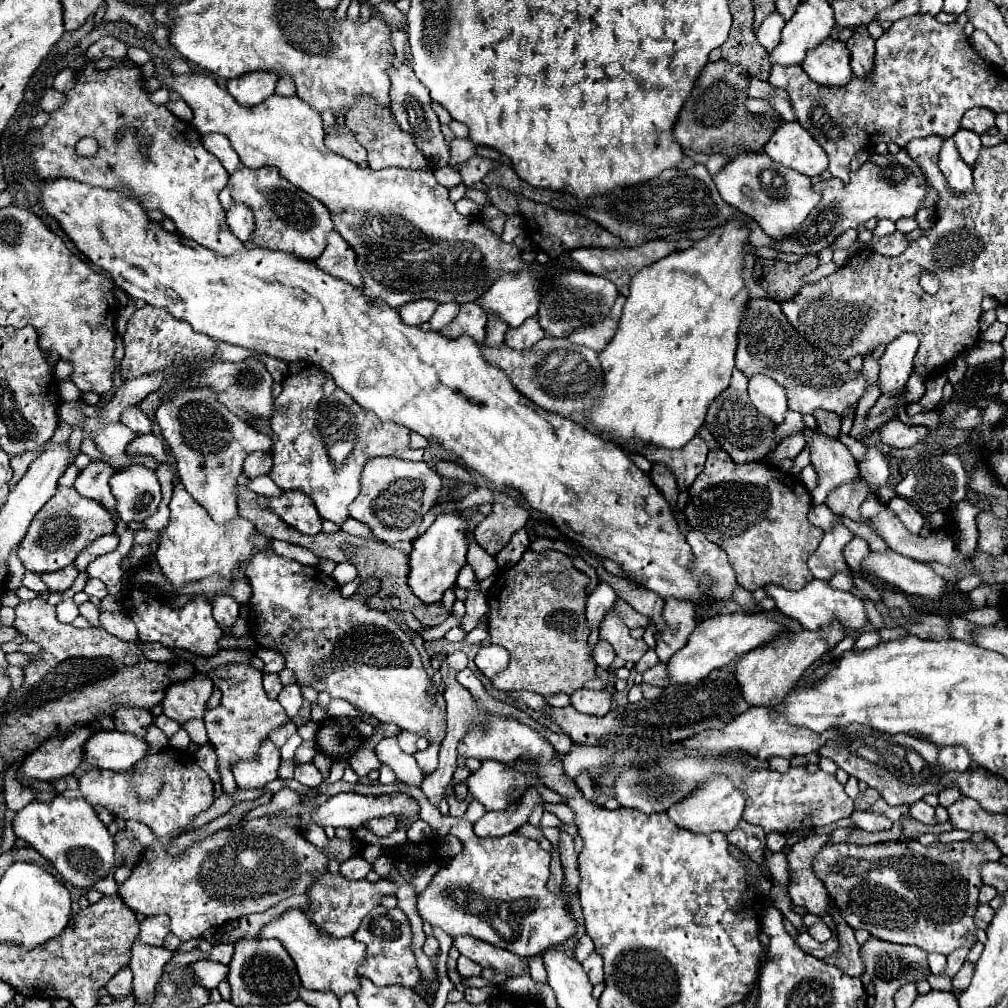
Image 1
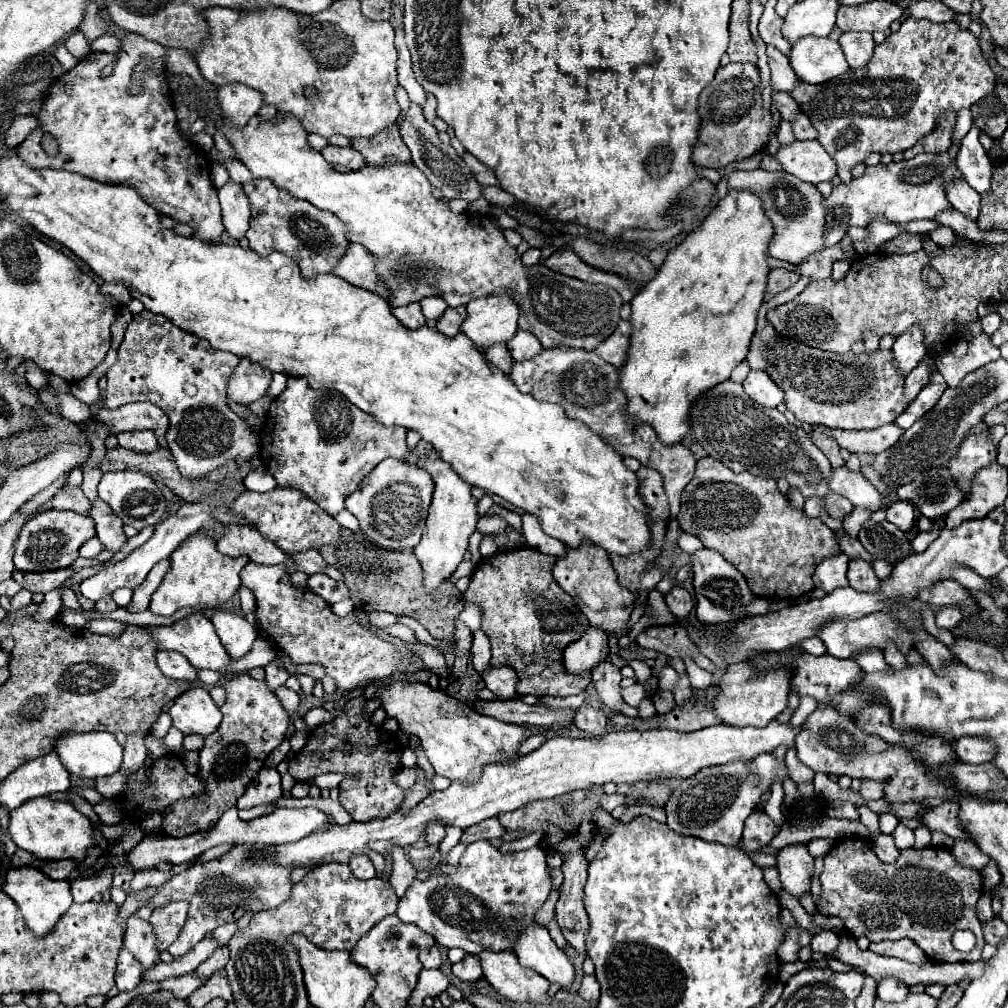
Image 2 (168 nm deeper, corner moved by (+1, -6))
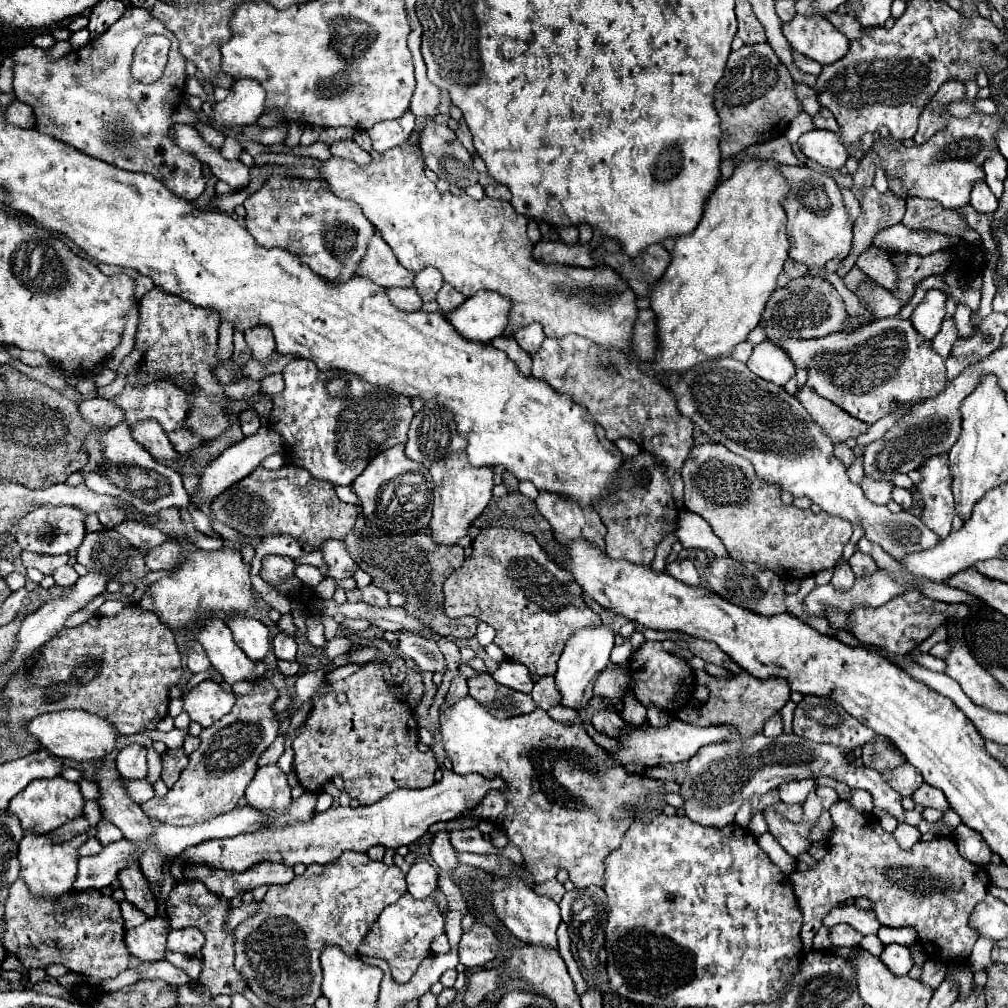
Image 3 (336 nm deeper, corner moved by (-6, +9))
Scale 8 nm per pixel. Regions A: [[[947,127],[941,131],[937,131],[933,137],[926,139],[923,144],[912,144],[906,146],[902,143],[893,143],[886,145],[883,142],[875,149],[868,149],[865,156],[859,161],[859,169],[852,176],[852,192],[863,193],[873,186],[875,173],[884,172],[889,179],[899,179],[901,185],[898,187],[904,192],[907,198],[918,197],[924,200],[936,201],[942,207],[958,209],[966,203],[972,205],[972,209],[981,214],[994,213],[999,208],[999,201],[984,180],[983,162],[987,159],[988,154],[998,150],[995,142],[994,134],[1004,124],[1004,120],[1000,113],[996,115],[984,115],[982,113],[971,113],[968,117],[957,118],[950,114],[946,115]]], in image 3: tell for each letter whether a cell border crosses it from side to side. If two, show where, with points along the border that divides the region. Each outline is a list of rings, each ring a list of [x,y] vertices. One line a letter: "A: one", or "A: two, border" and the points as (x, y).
A: two, border (983, 180), (978, 180), (971, 187), (969, 192), (970, 202)

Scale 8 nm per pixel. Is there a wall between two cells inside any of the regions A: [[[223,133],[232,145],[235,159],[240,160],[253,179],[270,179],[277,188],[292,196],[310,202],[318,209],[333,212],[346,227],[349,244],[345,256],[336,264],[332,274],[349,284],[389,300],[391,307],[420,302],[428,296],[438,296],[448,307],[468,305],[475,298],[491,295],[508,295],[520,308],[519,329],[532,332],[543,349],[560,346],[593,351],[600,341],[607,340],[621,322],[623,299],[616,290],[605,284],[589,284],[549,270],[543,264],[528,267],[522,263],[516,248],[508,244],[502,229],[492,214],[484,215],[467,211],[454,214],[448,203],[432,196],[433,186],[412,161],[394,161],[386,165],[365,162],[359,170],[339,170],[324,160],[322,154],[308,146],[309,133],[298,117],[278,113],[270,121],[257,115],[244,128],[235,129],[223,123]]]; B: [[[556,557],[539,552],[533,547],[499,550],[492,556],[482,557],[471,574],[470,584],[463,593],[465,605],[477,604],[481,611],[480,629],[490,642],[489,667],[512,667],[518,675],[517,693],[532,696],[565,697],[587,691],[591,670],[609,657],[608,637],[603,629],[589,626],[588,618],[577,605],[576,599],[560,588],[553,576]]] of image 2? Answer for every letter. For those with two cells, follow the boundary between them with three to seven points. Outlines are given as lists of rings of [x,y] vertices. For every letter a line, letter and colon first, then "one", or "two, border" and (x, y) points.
A: two, border (351, 243), (356, 242), (363, 245), (372, 255), (376, 275), (390, 293), (389, 301)
B: two, border (589, 626), (578, 639), (563, 650), (561, 660), (563, 667), (572, 674), (590, 672)

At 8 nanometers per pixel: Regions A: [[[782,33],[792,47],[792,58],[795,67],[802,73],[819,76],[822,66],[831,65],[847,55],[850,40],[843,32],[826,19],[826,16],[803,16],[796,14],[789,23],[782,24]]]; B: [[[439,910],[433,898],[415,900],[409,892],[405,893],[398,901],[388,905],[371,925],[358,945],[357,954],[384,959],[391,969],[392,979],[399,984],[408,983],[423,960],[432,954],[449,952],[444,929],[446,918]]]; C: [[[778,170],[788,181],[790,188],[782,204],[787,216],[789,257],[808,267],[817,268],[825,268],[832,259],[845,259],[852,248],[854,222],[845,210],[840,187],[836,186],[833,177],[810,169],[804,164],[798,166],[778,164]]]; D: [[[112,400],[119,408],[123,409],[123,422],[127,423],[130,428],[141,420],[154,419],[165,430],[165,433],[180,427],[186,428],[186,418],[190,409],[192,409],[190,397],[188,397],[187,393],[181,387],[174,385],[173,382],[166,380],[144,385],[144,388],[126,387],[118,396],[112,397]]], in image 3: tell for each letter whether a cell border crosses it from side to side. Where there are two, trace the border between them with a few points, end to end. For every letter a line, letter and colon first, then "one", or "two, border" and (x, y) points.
A: two, border (792, 50), (796, 50), (816, 60), (821, 66)
B: two, border (444, 932), (438, 934), (430, 942), (429, 948), (432, 953)
C: one
D: one

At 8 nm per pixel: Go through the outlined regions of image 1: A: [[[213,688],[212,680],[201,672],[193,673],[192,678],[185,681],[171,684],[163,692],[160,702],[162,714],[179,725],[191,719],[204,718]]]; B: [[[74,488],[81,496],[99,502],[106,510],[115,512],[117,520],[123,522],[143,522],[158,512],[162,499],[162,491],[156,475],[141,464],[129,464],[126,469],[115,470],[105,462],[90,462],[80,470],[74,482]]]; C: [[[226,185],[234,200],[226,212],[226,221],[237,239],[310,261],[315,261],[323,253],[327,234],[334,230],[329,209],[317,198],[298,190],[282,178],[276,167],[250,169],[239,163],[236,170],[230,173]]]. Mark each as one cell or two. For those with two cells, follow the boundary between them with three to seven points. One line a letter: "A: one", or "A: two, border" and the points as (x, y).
A: one
B: two, border (117, 470), (109, 479), (109, 489), (116, 502), (115, 511)
C: two, border (234, 201), (238, 200), (244, 203), (253, 214), (254, 231), (251, 236), (252, 240)

